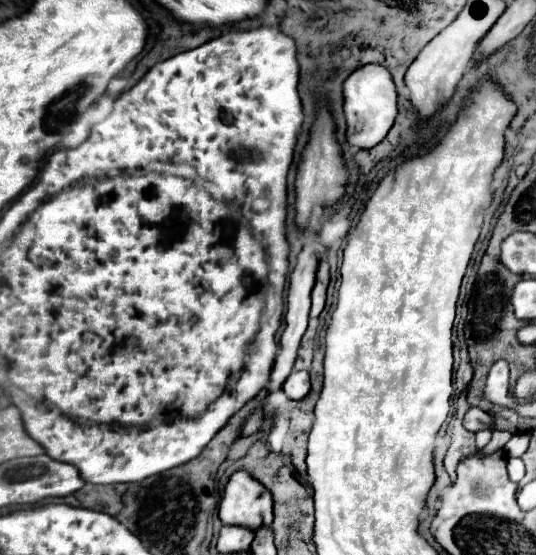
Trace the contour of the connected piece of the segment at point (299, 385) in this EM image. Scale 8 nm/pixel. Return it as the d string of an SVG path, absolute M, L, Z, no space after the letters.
M292 372L282 390L286 392L286 396L290 400L302 400L308 392L310 392L310 378L308 378L308 372Z

